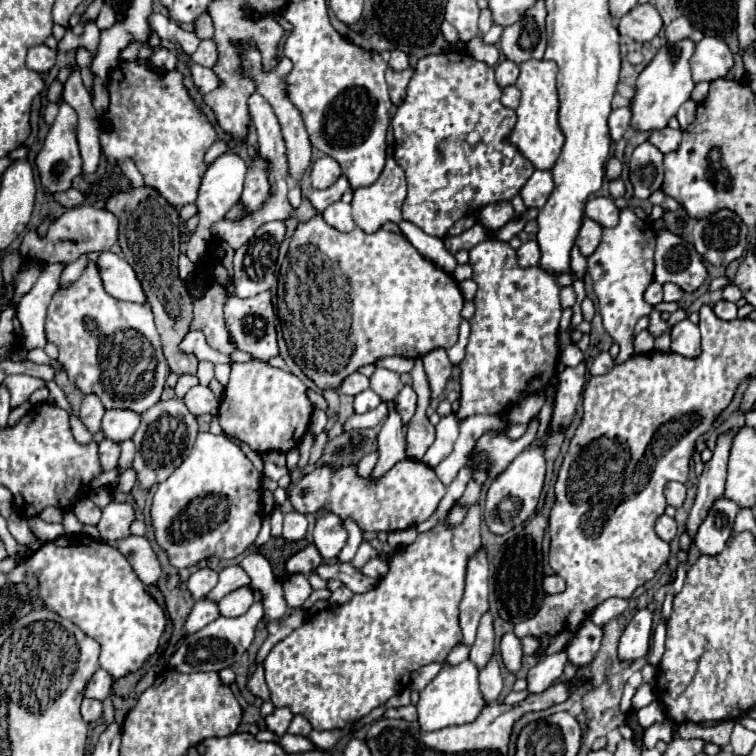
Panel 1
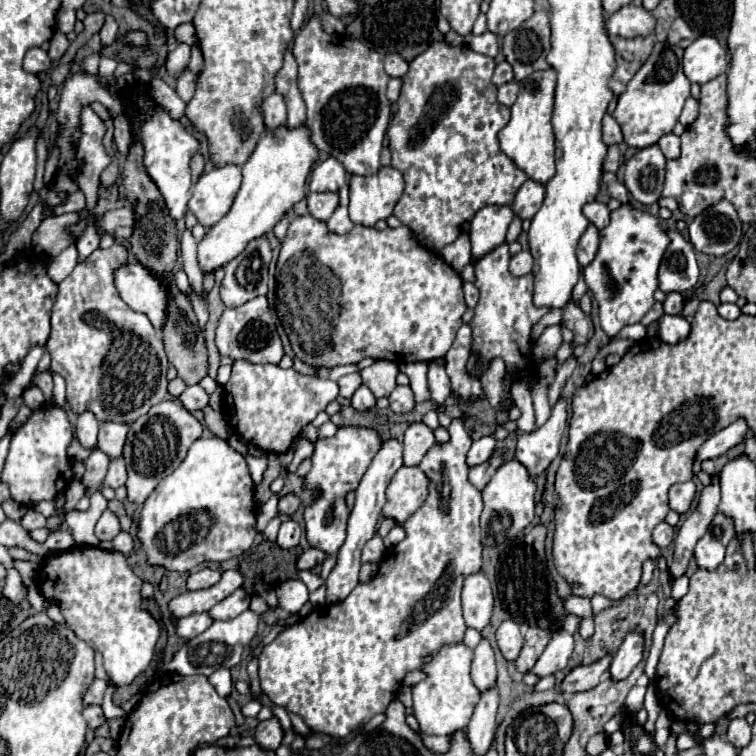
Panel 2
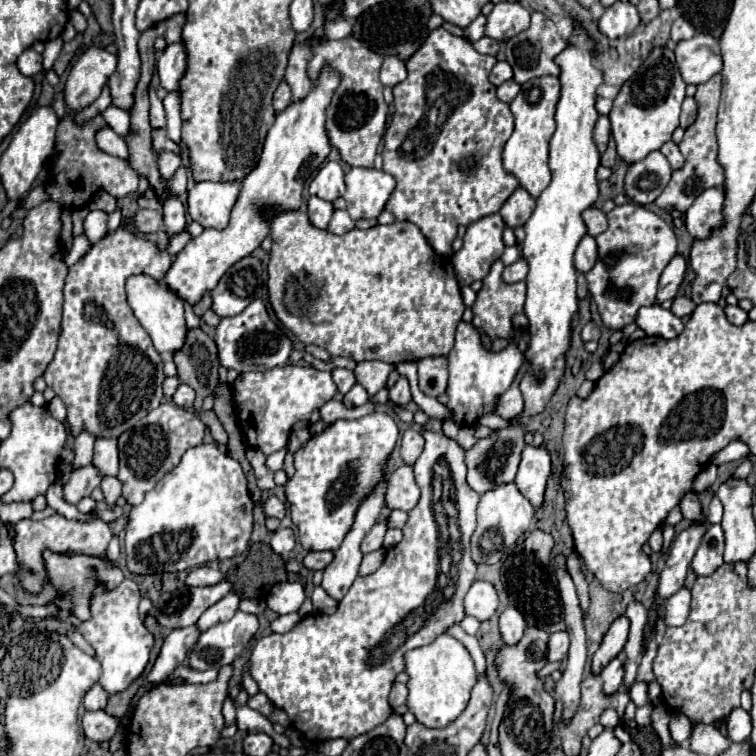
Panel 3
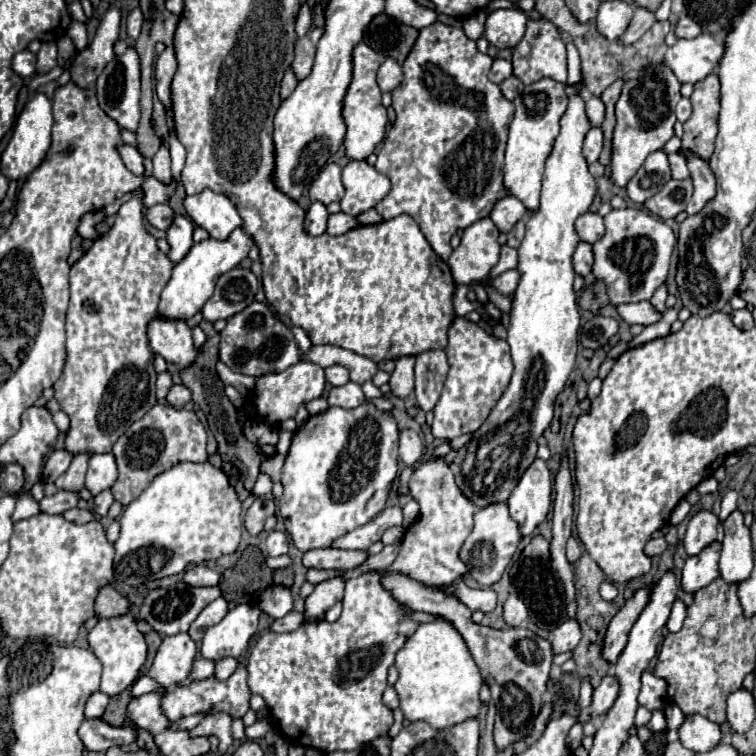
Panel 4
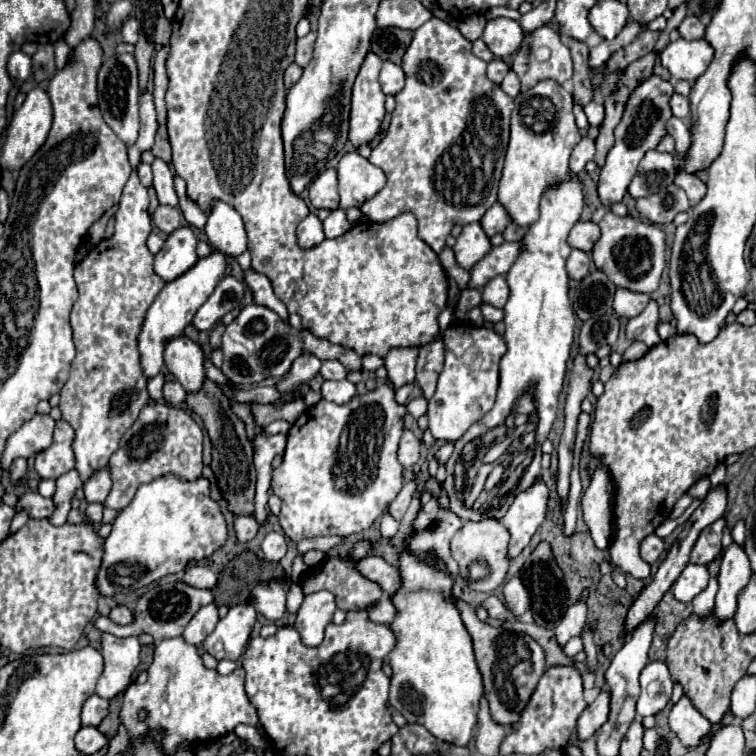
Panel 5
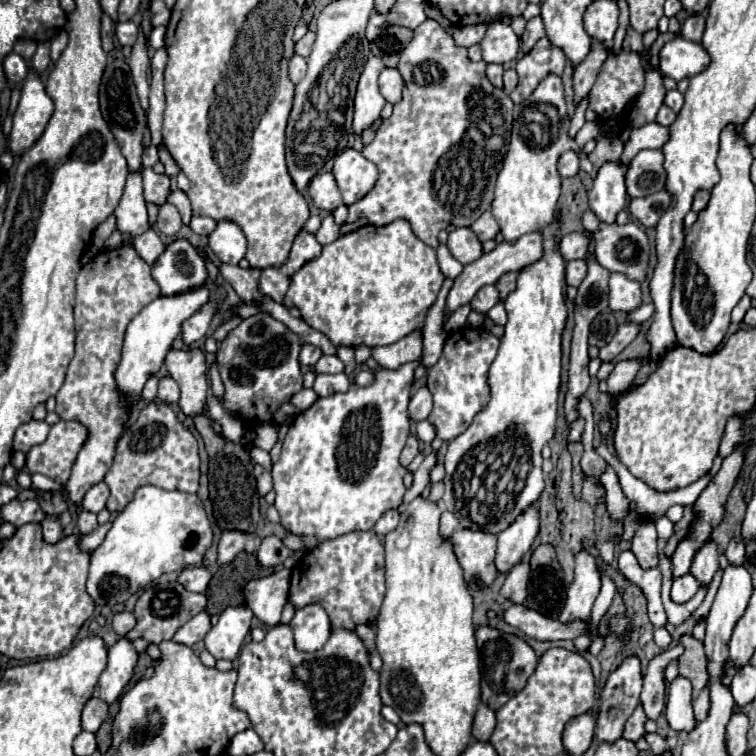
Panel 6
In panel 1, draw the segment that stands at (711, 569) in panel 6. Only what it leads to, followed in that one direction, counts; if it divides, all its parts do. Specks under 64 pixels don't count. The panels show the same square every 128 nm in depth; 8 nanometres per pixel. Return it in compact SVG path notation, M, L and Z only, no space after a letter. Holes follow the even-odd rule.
M668 482L666 484L666 500L670 506L680 508L686 498L686 486L682 482Z

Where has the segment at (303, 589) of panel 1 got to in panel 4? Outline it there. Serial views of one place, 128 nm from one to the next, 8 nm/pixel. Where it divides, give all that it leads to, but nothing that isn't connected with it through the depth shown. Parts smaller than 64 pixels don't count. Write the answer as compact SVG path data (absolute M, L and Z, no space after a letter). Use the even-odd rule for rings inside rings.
M272 584L260 594L260 610L270 618L282 618L292 610L292 594L286 586Z

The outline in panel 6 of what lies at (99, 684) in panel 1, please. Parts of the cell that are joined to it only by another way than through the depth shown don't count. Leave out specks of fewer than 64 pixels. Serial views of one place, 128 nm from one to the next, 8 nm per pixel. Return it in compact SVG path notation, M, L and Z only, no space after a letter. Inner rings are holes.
M90 698L82 710L82 728L86 732L96 732L100 724L106 720L106 716L108 716L108 704L98 698Z

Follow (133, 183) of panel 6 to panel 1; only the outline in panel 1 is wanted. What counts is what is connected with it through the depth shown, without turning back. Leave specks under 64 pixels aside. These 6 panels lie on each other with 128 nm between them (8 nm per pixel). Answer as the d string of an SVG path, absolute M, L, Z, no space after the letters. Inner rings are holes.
M90 262L74 284L66 288L58 288L54 292L52 302L48 306L48 314L46 314L46 340L58 346L58 362L66 370L68 380L82 394L92 392L100 396L106 410L124 408L124 410L142 414L160 400L164 390L164 380L170 368L162 354L160 336L152 320L152 310L140 304L130 304L130 302L112 298L102 286L96 262Z

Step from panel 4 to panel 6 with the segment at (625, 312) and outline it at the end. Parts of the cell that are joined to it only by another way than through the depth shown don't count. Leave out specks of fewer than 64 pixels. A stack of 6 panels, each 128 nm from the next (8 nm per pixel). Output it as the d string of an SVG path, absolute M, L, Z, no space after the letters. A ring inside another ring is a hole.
M614 272L610 274L608 282L608 306L612 310L622 310L622 312L632 312L634 308L640 306L642 302L642 292L640 284L634 280L628 280L624 274Z

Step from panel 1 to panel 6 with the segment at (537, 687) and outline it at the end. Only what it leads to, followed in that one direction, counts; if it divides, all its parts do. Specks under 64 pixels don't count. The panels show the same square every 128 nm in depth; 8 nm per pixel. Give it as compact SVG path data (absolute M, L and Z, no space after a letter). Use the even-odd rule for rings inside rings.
M582 546L574 556L574 580L566 590L566 602L560 612L562 622L590 618L592 604L600 592L600 570L588 546Z

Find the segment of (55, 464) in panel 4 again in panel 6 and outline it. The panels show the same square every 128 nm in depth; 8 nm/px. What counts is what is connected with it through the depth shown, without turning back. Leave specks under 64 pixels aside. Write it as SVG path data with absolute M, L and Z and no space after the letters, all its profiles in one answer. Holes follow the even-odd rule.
M60 420L52 426L44 444L38 444L26 454L26 468L30 474L44 474L54 482L66 484L70 468L88 438L84 424L76 420Z

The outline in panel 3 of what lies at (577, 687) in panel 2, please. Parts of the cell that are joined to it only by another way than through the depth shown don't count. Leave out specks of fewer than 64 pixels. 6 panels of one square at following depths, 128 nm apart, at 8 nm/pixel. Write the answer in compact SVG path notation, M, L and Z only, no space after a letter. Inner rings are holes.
M618 616L612 626L608 628L600 648L596 650L594 658L592 658L592 672L600 674L610 660L614 660L626 646L628 642L628 632L630 632L630 620L628 616Z

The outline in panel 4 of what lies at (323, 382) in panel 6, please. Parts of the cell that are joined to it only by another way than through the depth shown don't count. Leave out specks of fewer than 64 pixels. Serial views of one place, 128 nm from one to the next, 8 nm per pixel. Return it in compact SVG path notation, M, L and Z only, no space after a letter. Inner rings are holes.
M348 382L348 384L344 384L344 386L332 388L332 390L328 392L328 398L326 398L326 400L328 400L330 406L356 408L356 406L360 406L360 404L366 400L366 396L364 396L360 384Z

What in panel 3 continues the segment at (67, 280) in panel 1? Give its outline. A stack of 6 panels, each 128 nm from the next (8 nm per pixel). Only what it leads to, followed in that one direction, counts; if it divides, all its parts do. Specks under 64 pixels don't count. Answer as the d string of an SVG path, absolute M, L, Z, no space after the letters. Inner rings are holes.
M102 128L98 134L96 134L96 142L100 146L100 150L112 154L112 156L118 156L118 158L124 158L128 160L128 144L112 130L112 128ZM92 210L84 220L84 234L90 242L98 242L108 232L108 214L100 210Z

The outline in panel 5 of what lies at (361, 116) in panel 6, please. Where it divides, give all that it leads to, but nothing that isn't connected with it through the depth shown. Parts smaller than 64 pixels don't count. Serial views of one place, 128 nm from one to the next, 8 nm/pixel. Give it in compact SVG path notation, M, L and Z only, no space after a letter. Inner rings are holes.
M368 52L360 72L358 72L358 78L354 82L354 88L352 88L352 110L350 110L350 134L348 134L348 140L358 148L360 144L368 144L378 132L380 132L380 124L382 124L382 118L384 118L384 92L380 88L380 82L378 82L378 72L382 68L382 58L376 56L374 52Z

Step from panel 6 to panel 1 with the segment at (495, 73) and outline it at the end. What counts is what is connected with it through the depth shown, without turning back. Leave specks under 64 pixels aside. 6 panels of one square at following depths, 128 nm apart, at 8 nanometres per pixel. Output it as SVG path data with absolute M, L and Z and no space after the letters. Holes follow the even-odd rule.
M504 60L504 62L500 62L496 66L496 84L500 88L510 86L510 84L516 84L516 80L518 80L518 66L514 62Z

